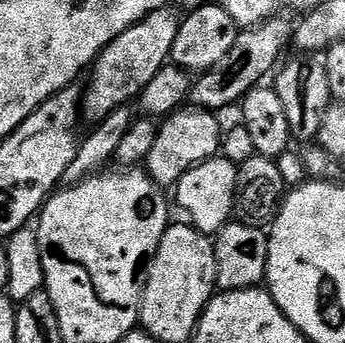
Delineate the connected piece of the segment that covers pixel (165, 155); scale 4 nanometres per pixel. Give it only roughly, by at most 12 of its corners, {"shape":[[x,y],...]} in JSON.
{"shape":[[181,108],[159,123],[146,159],[161,188],[217,157],[215,113]]}

